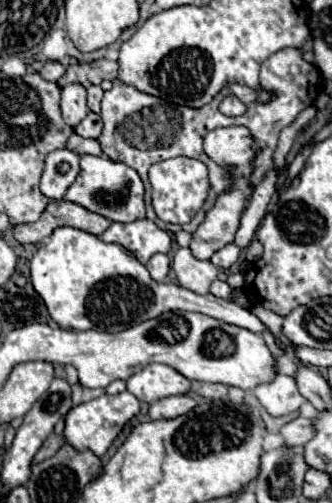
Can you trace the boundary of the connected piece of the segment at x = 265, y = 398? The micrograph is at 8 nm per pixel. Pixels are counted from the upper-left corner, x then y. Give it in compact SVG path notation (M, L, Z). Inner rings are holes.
M279 374L271 384L259 384L259 388L255 388L255 394L271 416L287 416L291 412L297 412L305 402L297 390L297 382L291 376L283 374Z

